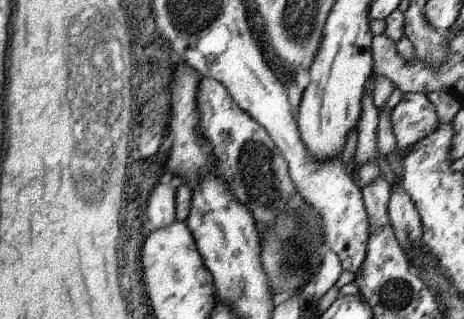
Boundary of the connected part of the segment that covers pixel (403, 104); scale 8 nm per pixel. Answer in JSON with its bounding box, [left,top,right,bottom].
[389,93,445,151]

